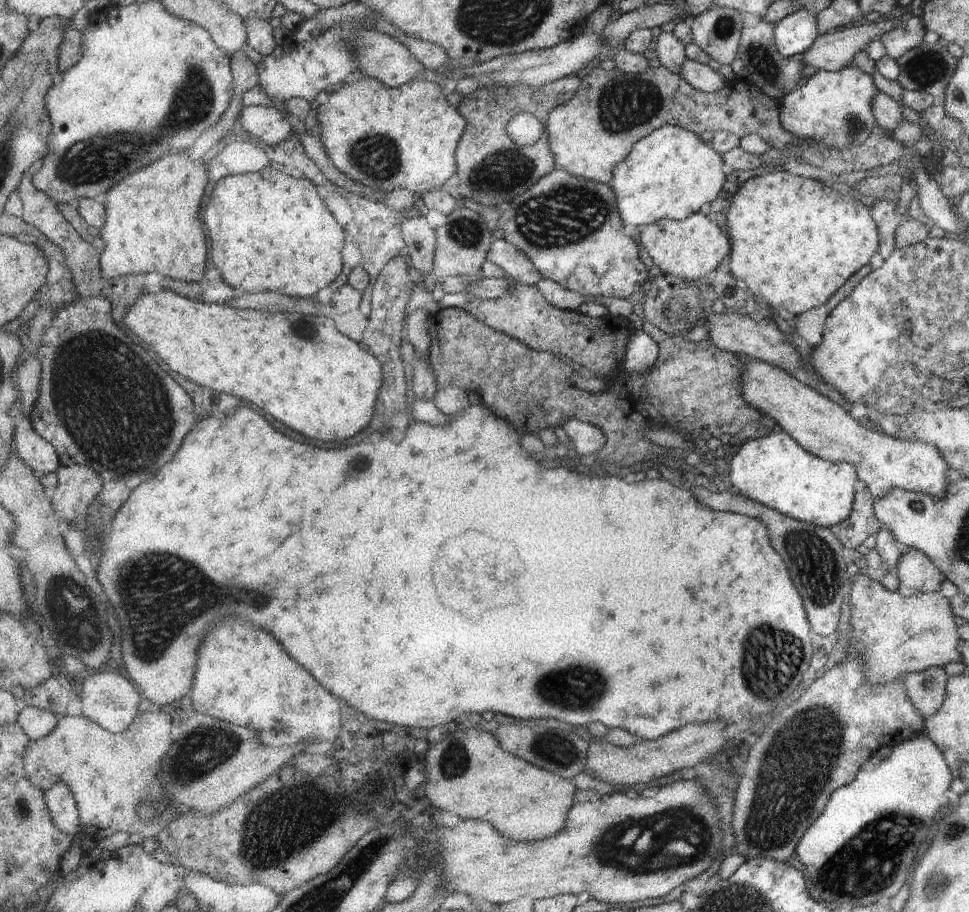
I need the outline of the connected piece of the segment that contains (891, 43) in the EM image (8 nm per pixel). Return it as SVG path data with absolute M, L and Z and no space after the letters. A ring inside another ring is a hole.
M910 17L902 26L884 33L879 42L883 44L886 55L892 60L899 59L905 52L917 47L922 41L925 28L919 17Z

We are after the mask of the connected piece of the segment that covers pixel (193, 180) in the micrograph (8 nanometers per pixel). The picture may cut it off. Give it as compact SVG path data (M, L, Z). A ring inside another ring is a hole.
M171 152L165 158L149 164L145 170L127 176L107 194L107 198L103 198L108 218L101 232L106 247L100 264L105 278L137 276L157 271L175 280L187 280L189 283L203 281L209 250L201 224L201 204L209 184L208 164L204 164L208 161L209 157L193 160L187 156L187 152Z

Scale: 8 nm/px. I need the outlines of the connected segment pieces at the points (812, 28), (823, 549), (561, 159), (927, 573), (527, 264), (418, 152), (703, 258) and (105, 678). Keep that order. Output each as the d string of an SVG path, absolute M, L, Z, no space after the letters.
M800 9L785 16L774 25L774 46L781 57L801 55L820 34L816 16L807 9Z
M702 487L690 489L709 508L715 508L721 512L729 510L729 512L745 514L747 517L753 517L763 524L767 524L771 546L783 560L788 576L791 576L791 580L793 580L792 584L801 600L805 614L807 614L811 630L819 637L834 639L841 604L846 596L845 590L848 589L847 581L844 580L843 556L841 556L843 547L839 540L836 540L836 537L828 529L815 527L784 516L747 496L743 496L743 494L731 494L731 492L712 494Z
M661 65L643 73L625 73L618 68L612 72L603 69L593 70L582 80L581 88L574 98L551 111L549 119L545 122L557 169L567 170L571 176L610 185L614 180L616 167L629 159L635 144L666 125L689 129L697 136L704 130L710 130L714 134L718 131L728 131L739 139L756 134L766 145L777 150L791 144L797 147L802 144L801 140L787 133L778 123L779 102L762 94L747 79L735 77L720 90L703 93L695 89L679 73L671 72L669 68Z
M914 549L908 550L909 552L902 552L894 571L895 576L899 579L896 592L901 597L938 593L940 583L945 578L921 552Z
M504 238L493 241L493 246L487 253L487 260L499 265L507 276L527 286L537 286L543 280L541 272L532 264L531 258Z
M364 77L345 83L329 95L329 102L319 108L318 114L324 149L333 164L360 185L377 192L393 191L403 186L415 195L423 195L445 187L457 174L457 148L466 132L467 120L447 100L448 93L444 88L439 90L437 84L423 77L395 88L389 88L375 78Z
M696 213L686 220L659 220L659 223L647 225L641 231L641 246L647 250L654 264L663 274L674 275L687 280L698 280L717 268L717 264L730 254L727 238L721 230L707 220L703 214Z
M99 670L89 680L84 680L81 691L82 712L87 719L97 722L102 728L111 733L125 732L140 713L139 704L143 699L142 693L135 688L134 683L129 682L125 676L113 670Z

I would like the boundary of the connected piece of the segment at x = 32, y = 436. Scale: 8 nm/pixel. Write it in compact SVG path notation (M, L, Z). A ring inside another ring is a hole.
M21 415L16 420L14 443L17 456L34 472L55 473L62 466L55 446L36 432L29 417Z

